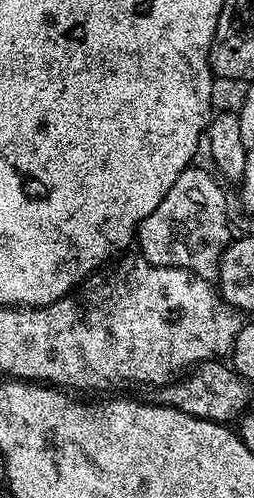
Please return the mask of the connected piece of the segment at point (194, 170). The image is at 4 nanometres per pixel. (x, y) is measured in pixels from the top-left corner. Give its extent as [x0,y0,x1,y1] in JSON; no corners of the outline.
[137,164,232,280]

